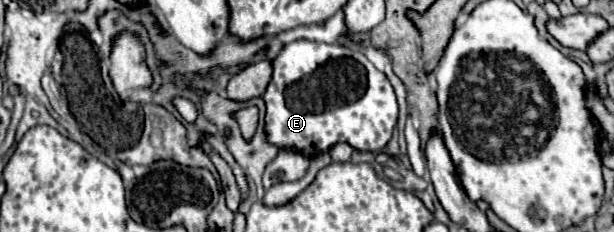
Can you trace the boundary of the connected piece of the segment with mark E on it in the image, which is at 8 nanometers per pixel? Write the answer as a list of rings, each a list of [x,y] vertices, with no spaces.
[[[294,40],[282,48],[282,52],[272,60],[272,66],[274,74],[264,94],[266,134],[268,142],[276,144],[278,148],[292,148],[312,158],[320,152],[330,150],[338,142],[348,142],[352,148],[362,152],[380,152],[392,138],[392,130],[398,120],[394,90],[388,78],[362,52],[350,50],[348,46],[340,44]]]

